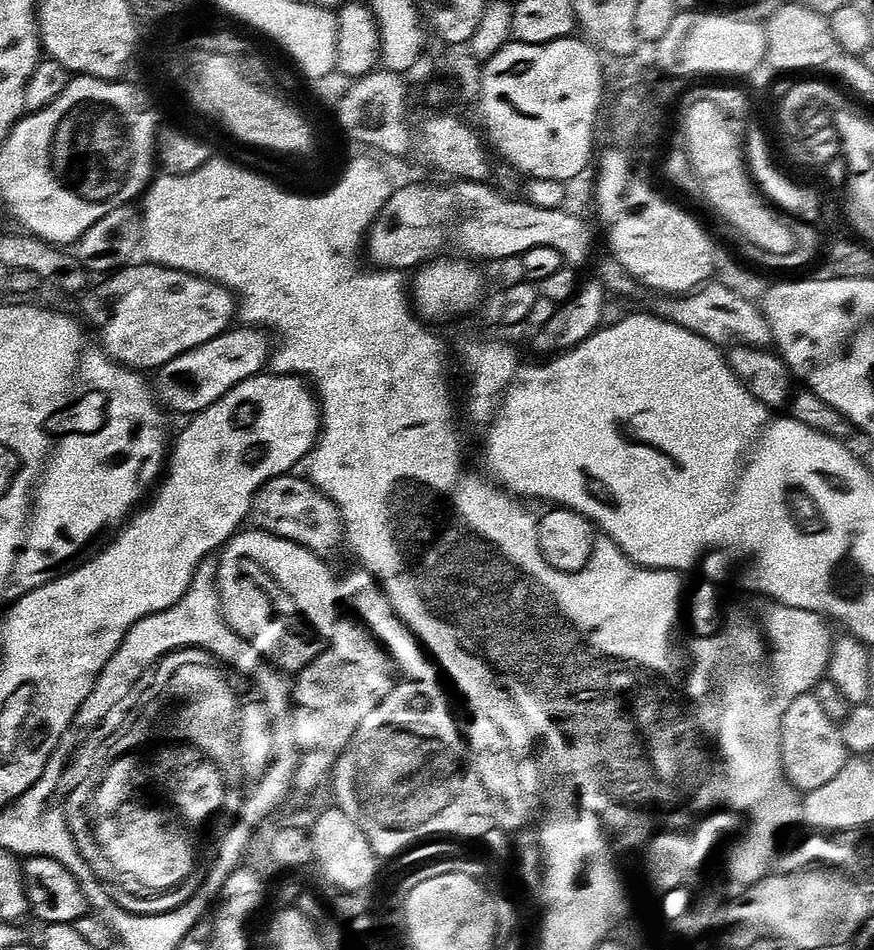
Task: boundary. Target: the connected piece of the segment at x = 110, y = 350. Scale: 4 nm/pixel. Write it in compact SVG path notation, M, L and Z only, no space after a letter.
M151 262L143 263L125 266L115 274L101 279L104 281L97 288L89 287L80 300L84 300L80 304L84 311L83 323L91 329L94 336L96 331L95 339L99 347L113 360L133 370L159 370L174 358L218 338L233 327L238 316L238 300L229 288L215 284L213 280L205 280L203 276L192 276L173 268L159 268Z

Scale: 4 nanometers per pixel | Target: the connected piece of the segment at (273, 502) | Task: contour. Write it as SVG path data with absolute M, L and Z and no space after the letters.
M296 475L279 476L256 491L252 498L251 523L256 523L253 525L259 531L294 542L318 557L329 558L340 543L345 543L344 519L331 498L318 491L311 480Z

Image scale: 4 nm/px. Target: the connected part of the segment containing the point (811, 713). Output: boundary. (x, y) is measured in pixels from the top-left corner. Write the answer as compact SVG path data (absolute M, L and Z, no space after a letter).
M802 694L790 702L790 708L782 718L780 745L786 778L801 794L819 790L826 786L826 782L838 778L838 770L842 770L850 758L849 752L844 749L838 724L826 716L813 694Z

